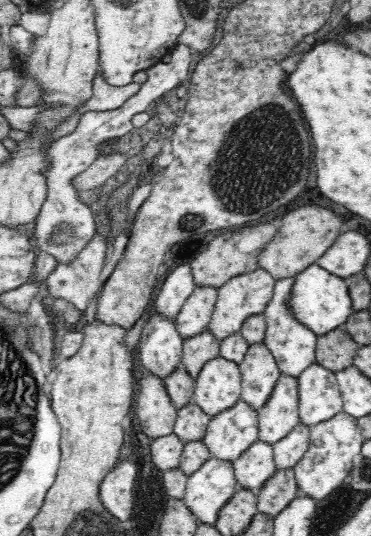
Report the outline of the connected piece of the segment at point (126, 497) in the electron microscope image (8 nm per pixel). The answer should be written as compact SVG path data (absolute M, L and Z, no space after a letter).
M130 458L118 462L101 482L102 502L116 518L130 520L134 510L134 482L138 478L138 464Z

